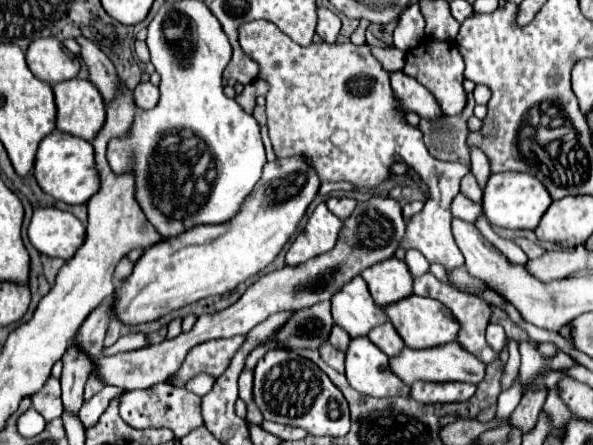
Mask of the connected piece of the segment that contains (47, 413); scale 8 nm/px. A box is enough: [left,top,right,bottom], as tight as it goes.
[32,376,62,422]

